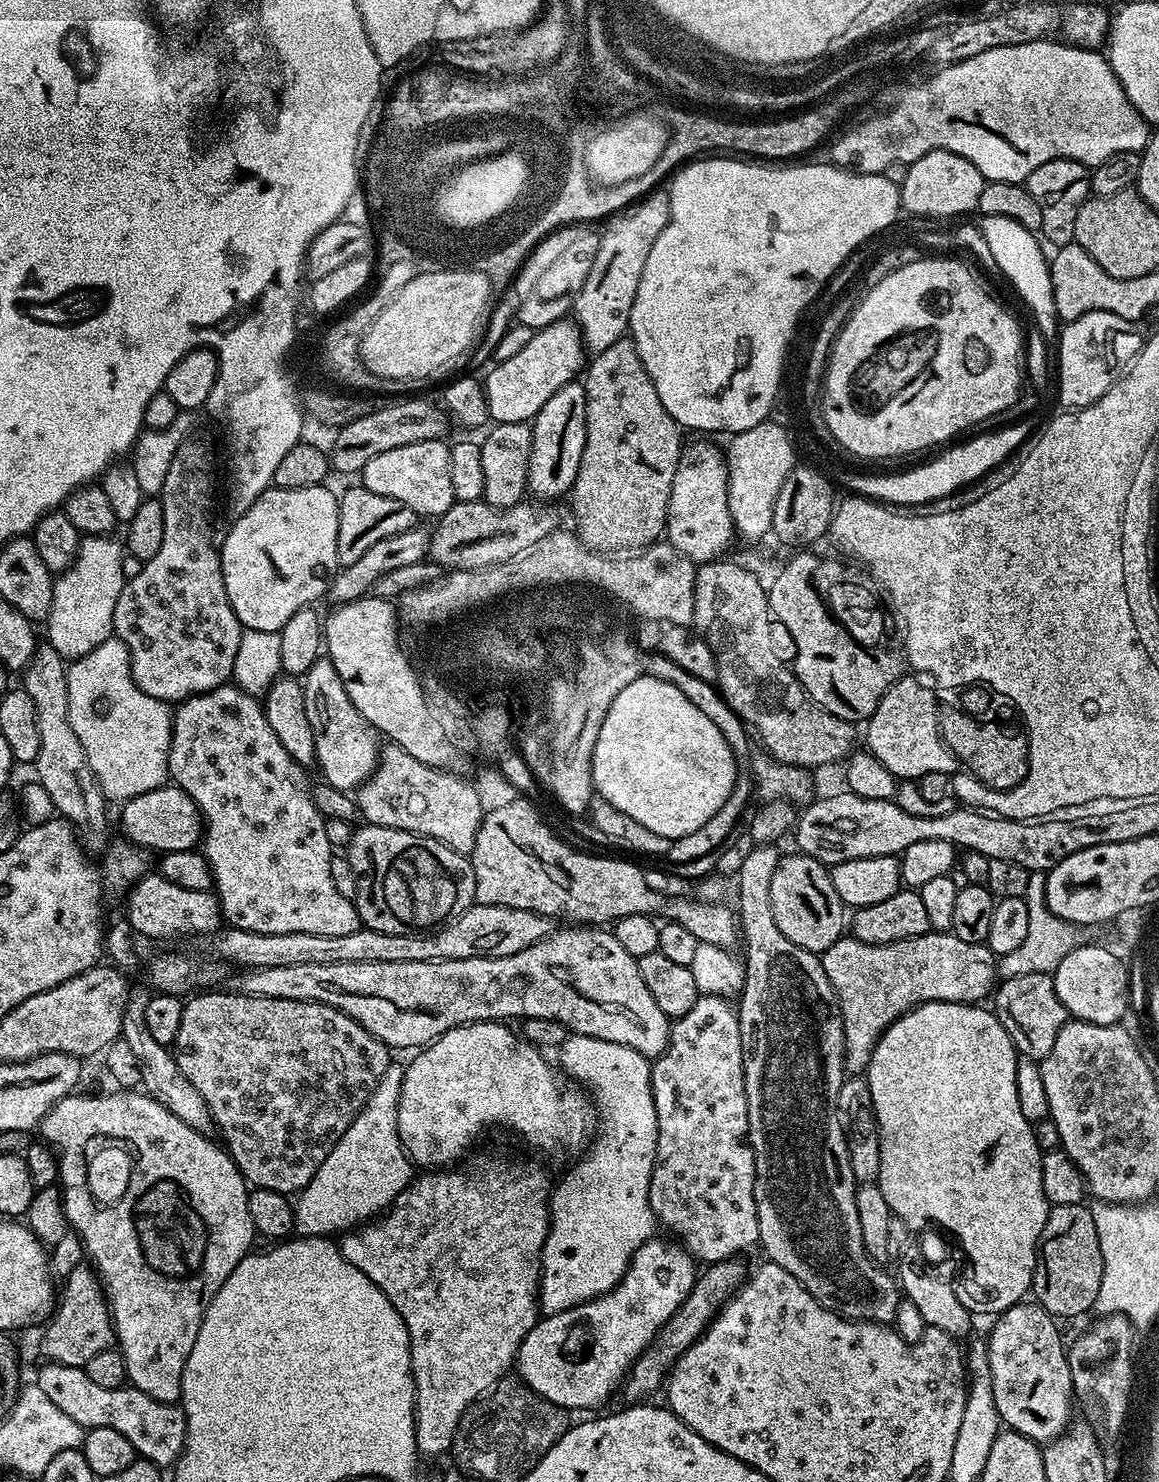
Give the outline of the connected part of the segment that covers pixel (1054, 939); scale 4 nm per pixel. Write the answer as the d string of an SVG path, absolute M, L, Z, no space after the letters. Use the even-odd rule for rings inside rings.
M1029 872L1028 881L1026 882L1026 894L1023 896L1026 906L1030 910L1030 926L1026 930L1026 942L1022 942L1022 946L1018 946L1018 950L1013 950L1010 954L999 957L998 960L998 976L1000 980L1009 980L1010 978L1019 978L1022 974L1034 974L1035 972L1053 973L1058 966L1058 962L1062 962L1062 958L1066 958L1066 954L1070 954L1070 950L1078 950L1082 946L1093 943L1093 929L1083 924L1071 924L1062 918L1058 918L1046 906L1046 878L1047 872Z

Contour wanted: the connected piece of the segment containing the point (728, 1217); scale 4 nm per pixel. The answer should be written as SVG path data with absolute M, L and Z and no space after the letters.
M700 995L686 1014L671 1021L666 1050L651 1061L658 1142L650 1178L650 1206L657 1221L673 1232L671 1235L680 1247L688 1251L693 1260L705 1265L731 1260L760 1238L754 1202L756 1167L748 1145L740 1018L737 1009L728 1004L731 1003L722 996Z

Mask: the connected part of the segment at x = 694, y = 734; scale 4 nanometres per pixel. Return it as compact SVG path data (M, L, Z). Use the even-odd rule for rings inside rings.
M659 676L636 678L614 698L593 750L593 786L599 799L634 818L646 830L654 830L654 834L671 841L694 834L694 830L710 822L722 810L726 798L737 791L738 756L727 742L725 729L714 726L698 710L695 699L684 691L681 685Z

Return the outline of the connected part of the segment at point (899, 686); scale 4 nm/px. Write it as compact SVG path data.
M916 680L889 683L886 694L866 722L867 751L878 758L890 774L904 782L915 782L922 774L946 774L951 777L958 768L958 761L940 733L941 711L941 705L936 705L935 694L926 685Z

